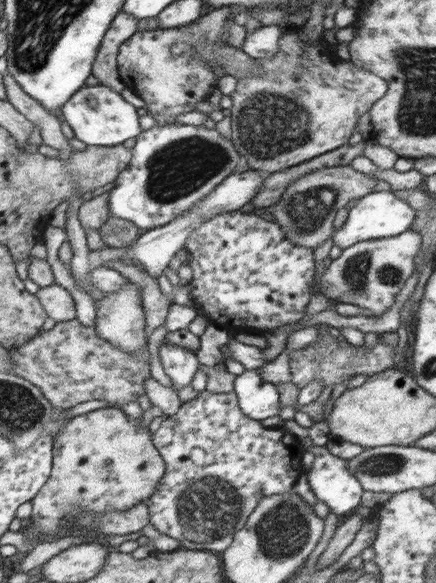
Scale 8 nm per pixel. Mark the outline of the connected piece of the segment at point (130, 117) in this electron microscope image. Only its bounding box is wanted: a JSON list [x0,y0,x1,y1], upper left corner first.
[61,84,140,147]

